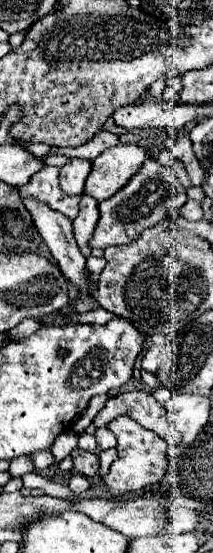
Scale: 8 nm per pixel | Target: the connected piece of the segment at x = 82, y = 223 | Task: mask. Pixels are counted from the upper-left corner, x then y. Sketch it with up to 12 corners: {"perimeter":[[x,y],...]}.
{"perimeter":[[83,194],[73,232],[81,254],[91,256],[89,240],[99,220],[97,200]]}

